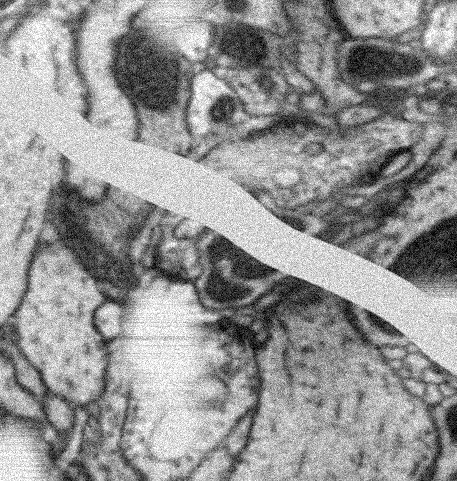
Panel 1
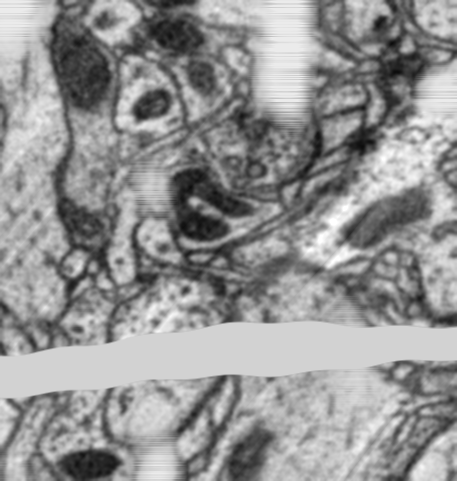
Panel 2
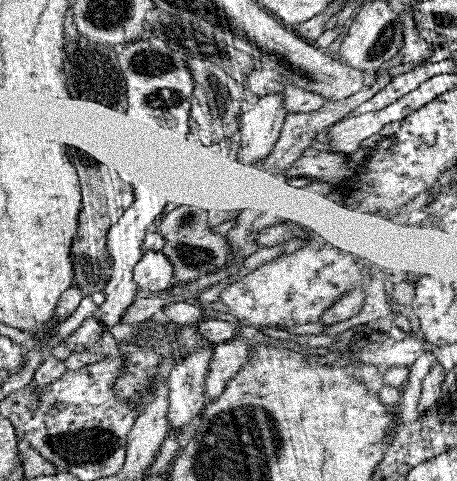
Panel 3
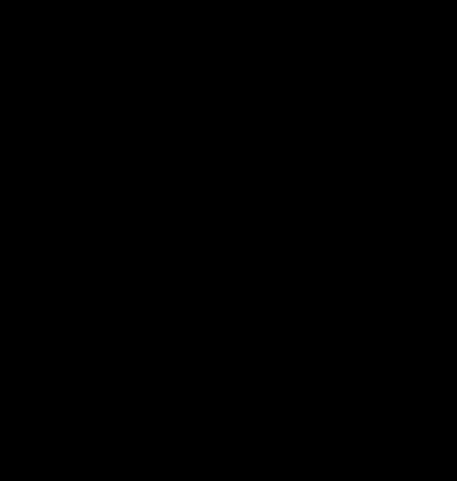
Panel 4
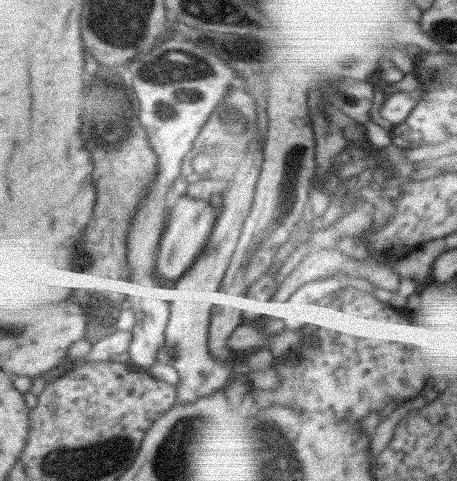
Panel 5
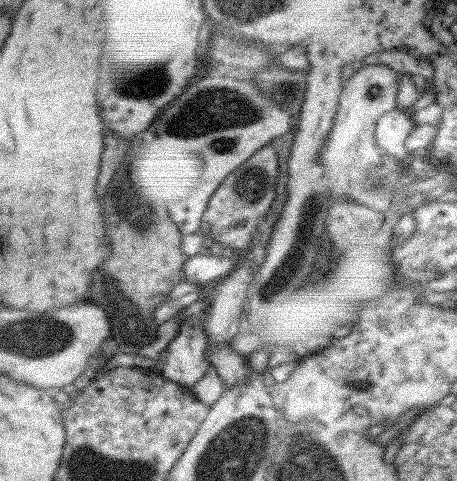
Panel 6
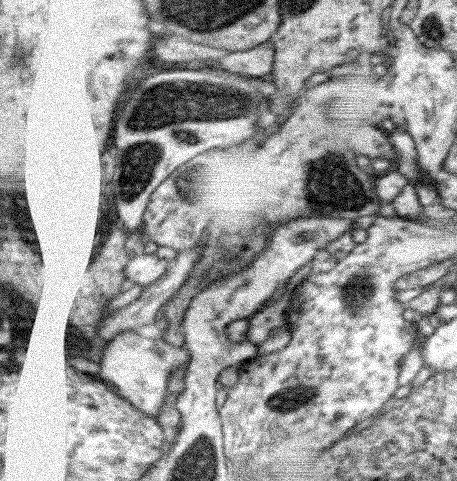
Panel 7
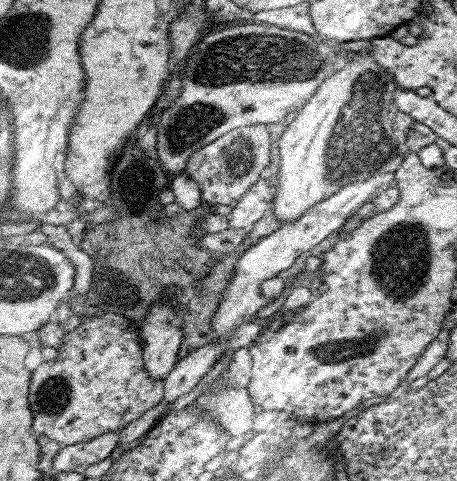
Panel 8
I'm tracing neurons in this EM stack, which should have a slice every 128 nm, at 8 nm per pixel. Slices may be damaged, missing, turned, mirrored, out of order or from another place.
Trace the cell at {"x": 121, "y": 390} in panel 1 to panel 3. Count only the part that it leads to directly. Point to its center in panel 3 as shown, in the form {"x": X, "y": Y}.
{"x": 83, "y": 424}

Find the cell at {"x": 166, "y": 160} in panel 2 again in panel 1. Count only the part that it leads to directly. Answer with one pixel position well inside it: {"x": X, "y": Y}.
{"x": 355, "y": 154}

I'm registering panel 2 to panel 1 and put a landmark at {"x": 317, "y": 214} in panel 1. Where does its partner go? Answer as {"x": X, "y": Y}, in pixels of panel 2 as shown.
{"x": 264, "y": 198}

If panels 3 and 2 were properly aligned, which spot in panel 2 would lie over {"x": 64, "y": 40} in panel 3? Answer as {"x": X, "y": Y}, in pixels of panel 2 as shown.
{"x": 63, "y": 45}

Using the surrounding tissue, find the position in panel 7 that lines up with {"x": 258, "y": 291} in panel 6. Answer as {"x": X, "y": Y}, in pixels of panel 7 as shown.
{"x": 192, "y": 298}

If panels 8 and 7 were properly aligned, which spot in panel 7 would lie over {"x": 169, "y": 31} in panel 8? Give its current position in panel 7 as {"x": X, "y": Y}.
{"x": 108, "y": 76}

